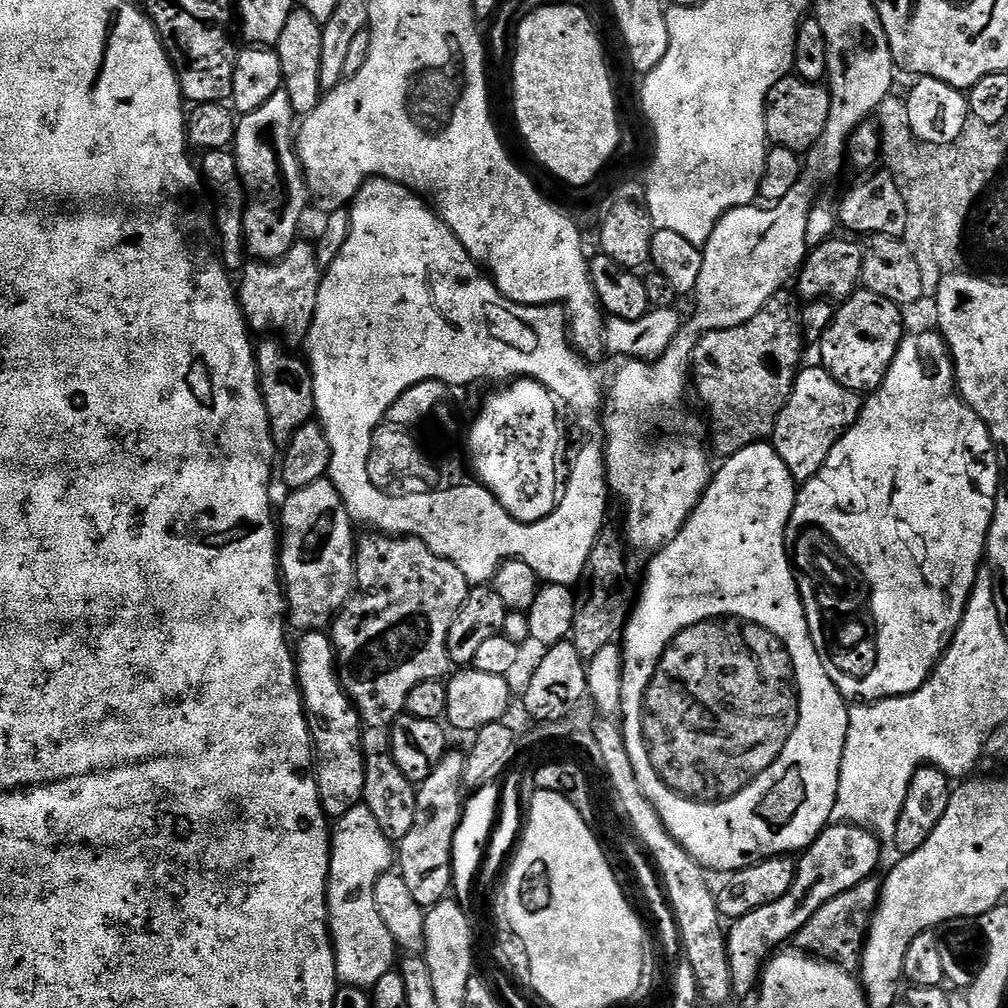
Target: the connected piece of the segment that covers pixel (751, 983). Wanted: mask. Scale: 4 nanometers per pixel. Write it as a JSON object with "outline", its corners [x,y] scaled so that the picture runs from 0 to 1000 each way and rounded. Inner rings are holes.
{"outline":[[[826,816],[798,842],[790,858],[788,879],[784,879],[779,889],[772,891],[772,895],[764,895],[764,899],[752,899],[752,903],[725,914],[720,930],[726,983],[731,989],[751,979],[758,957],[771,941],[778,938],[773,937],[781,933],[783,936],[789,931],[796,919],[800,919],[800,915],[804,915],[804,911],[808,911],[810,904],[819,899],[823,891],[831,891],[831,887],[839,887],[843,879],[851,879],[851,875],[864,873],[870,868],[873,840],[875,834],[864,821]]]}

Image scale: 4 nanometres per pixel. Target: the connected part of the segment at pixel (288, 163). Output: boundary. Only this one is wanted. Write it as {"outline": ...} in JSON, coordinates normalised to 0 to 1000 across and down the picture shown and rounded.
{"outline":[[[283,90],[272,93],[268,101],[248,113],[238,115],[234,124],[232,154],[238,179],[242,182],[242,245],[252,258],[279,258],[294,241],[298,213],[308,206],[302,166],[294,152],[296,114],[289,107]]]}

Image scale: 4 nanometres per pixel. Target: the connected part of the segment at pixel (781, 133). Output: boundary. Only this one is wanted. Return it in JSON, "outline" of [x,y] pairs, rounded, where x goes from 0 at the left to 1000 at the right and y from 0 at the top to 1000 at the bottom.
{"outline":[[[789,73],[778,75],[764,89],[758,106],[763,140],[769,146],[801,153],[808,141],[815,137],[815,129],[819,129],[819,117],[823,117],[824,100],[825,93],[816,82],[809,83]]]}

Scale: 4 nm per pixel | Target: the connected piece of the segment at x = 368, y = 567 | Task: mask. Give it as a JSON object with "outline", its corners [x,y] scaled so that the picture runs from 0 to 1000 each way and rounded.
{"outline":[[[372,526],[366,527],[361,531],[365,532],[359,533],[358,531],[352,537],[353,577],[351,586],[329,616],[327,630],[329,632],[329,640],[333,646],[333,666],[337,668],[337,679],[341,682],[341,688],[348,692],[349,698],[353,702],[353,707],[357,709],[359,748],[361,749],[361,793],[359,796],[365,801],[367,808],[371,808],[375,819],[379,819],[379,827],[383,827],[386,833],[395,835],[399,831],[403,831],[403,827],[407,827],[407,819],[411,819],[411,808],[415,804],[415,796],[413,795],[414,779],[409,778],[407,772],[403,772],[403,768],[399,768],[399,764],[395,764],[395,756],[391,756],[389,745],[387,744],[387,724],[389,723],[389,717],[395,711],[402,709],[405,693],[407,692],[407,685],[411,685],[411,681],[415,681],[415,677],[440,675],[445,670],[449,658],[444,651],[442,633],[446,629],[446,617],[450,617],[450,609],[454,609],[458,597],[462,597],[466,580],[462,569],[458,569],[458,565],[454,565],[454,562],[450,562],[450,558],[431,550],[427,546],[427,542],[423,542],[423,538],[419,538],[415,534],[410,532],[387,532]]]}

